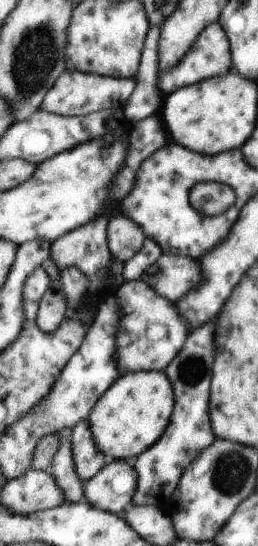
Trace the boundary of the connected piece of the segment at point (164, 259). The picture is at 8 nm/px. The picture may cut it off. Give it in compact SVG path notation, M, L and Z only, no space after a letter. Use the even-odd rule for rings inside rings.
M163 254L145 274L143 280L163 298L175 302L199 280L199 264L185 256Z

